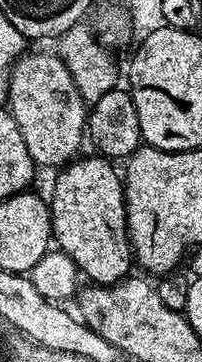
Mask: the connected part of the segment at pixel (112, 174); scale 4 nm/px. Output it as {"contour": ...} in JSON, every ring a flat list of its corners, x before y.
{"contour":[[99,154,91,155,81,155,55,173,57,174,56,181,52,184,52,196,50,195,52,240,59,251,65,252,74,261,83,275,85,272,92,279,89,281,93,285,119,284,134,268,132,243,128,237,126,206,124,205,124,181,118,168,116,172,117,165,111,159,105,159]]}

